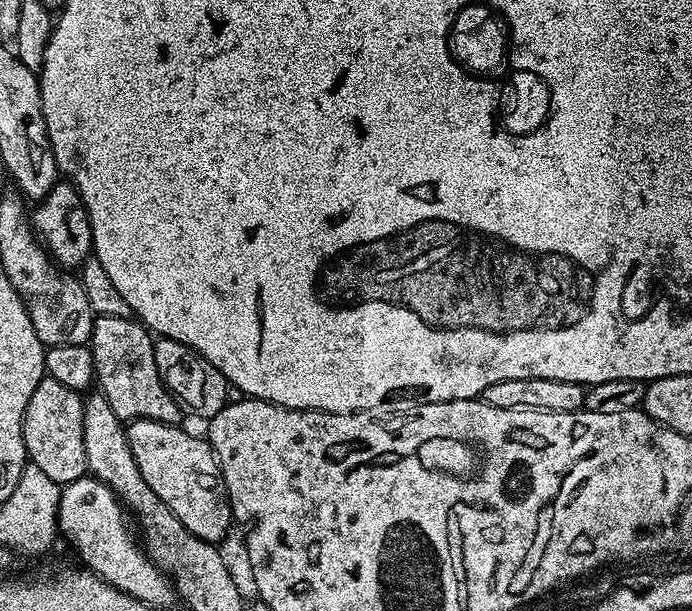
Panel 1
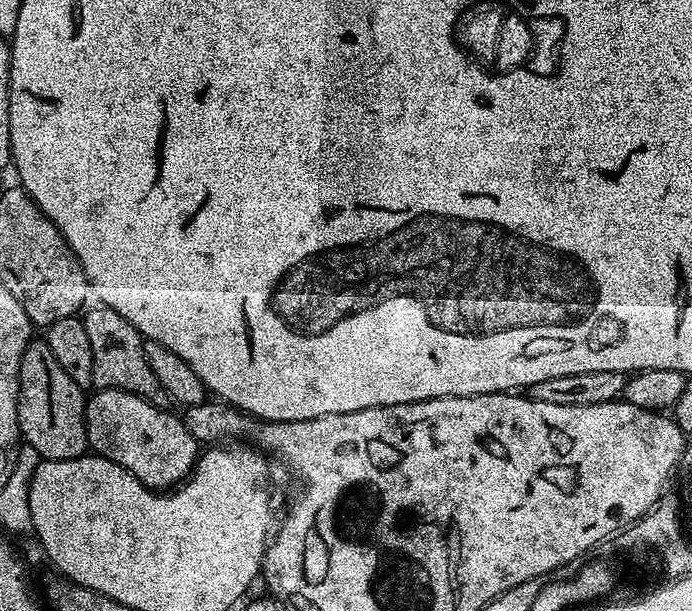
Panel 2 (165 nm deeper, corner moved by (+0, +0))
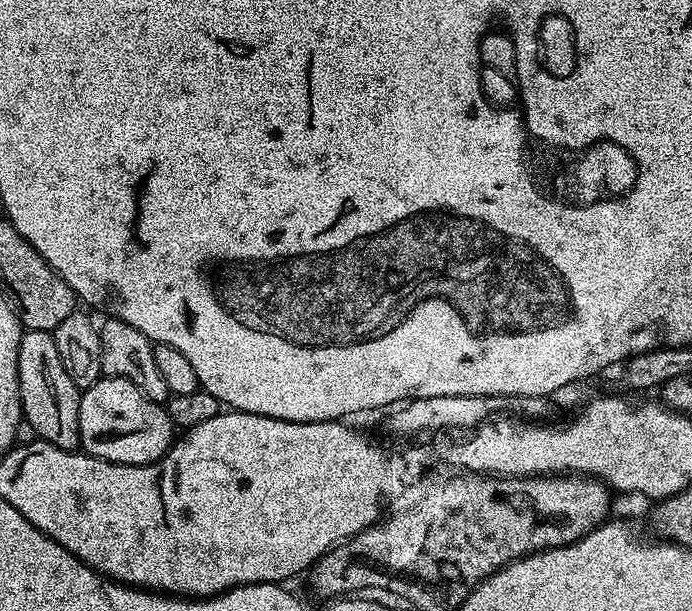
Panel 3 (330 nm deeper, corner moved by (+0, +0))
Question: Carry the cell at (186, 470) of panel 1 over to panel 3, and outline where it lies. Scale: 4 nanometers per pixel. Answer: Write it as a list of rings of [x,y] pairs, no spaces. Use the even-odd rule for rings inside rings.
[[[104,376],[83,389],[78,406],[80,448],[115,464],[152,464],[174,443],[174,425],[164,404],[154,402],[126,378]]]

